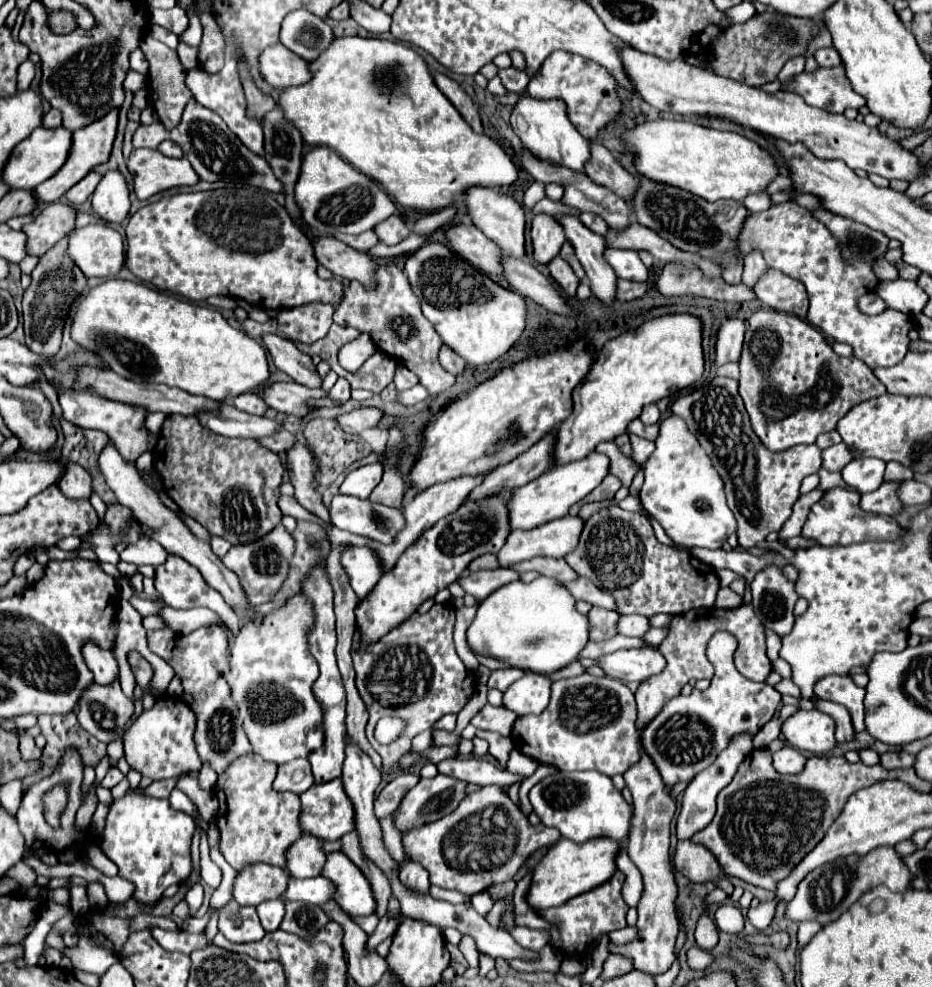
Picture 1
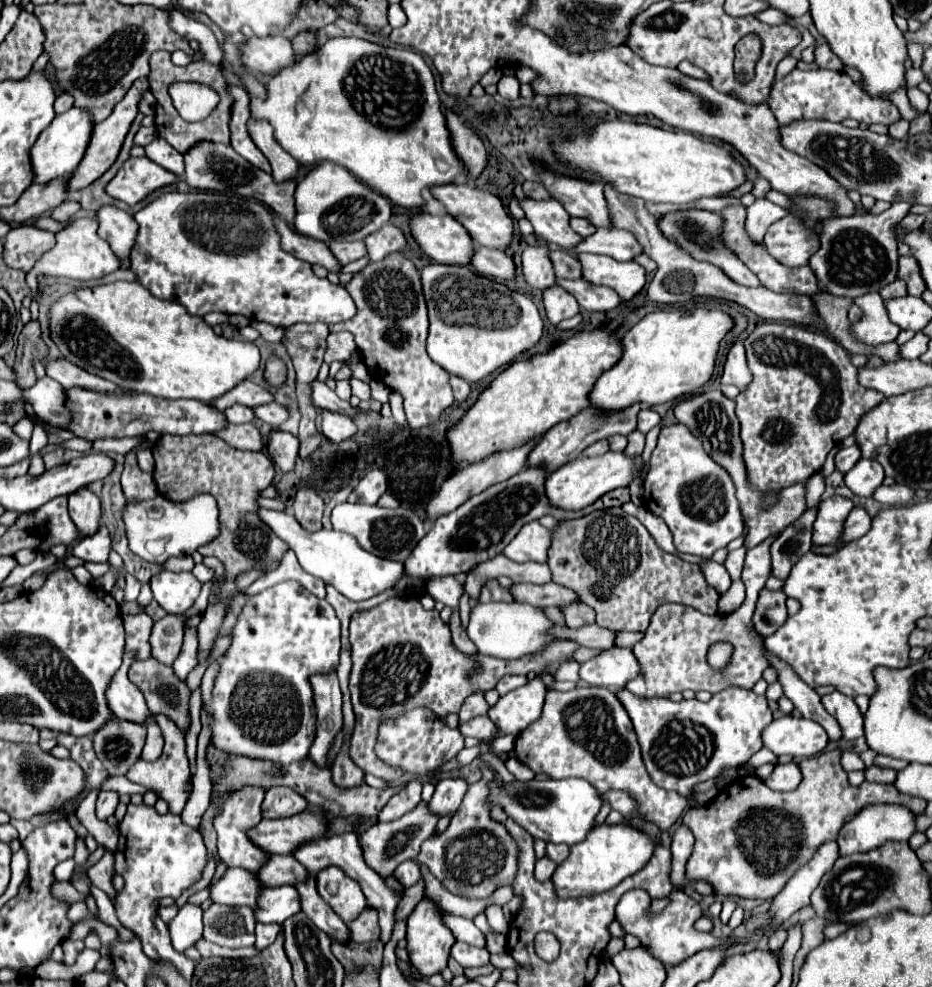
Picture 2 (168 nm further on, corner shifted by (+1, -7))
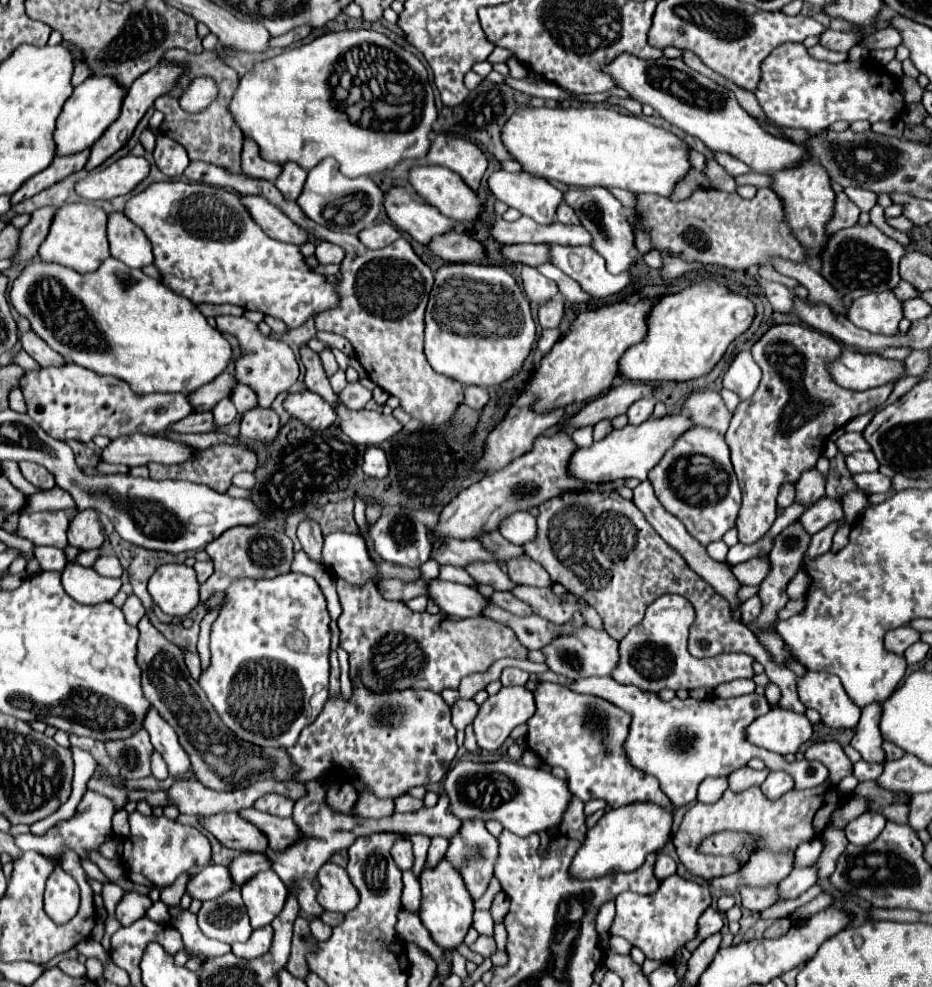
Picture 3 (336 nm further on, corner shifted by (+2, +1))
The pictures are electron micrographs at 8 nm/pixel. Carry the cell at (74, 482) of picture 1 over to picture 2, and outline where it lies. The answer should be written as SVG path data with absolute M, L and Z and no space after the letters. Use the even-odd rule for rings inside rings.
M80 489L70 495L68 501L70 519L74 521L78 533L82 537L90 537L100 527L100 501L88 489Z

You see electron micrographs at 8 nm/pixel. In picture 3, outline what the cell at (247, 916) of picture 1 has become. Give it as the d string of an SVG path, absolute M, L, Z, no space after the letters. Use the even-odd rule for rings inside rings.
M235 887L217 899L209 899L197 913L199 929L217 941L235 943L247 941L253 933L249 917L245 913L245 903L241 901L241 891Z

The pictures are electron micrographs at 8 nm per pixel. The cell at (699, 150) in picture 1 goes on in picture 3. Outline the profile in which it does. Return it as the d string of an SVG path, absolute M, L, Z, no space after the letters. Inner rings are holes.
M527 107L519 109L503 125L503 143L507 151L521 163L523 171L555 179L569 185L599 185L619 187L633 193L655 193L669 197L677 183L683 181L693 169L689 161L689 145L675 133L655 127L641 117L625 115L609 107L583 107L583 109L549 109L549 107Z

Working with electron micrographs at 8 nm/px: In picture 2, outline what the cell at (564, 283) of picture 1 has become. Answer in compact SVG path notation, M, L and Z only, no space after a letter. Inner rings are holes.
M554 285L554 289L546 289L544 309L546 309L546 317L552 325L558 325L562 319L570 319L576 313L580 313L580 307L574 301L574 297L570 297L570 293L562 293L558 289L558 285Z

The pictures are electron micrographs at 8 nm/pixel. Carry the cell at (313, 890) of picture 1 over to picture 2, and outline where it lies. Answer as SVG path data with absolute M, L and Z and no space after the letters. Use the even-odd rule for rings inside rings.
M282 885L282 887L260 891L254 917L258 923L282 925L286 919L290 919L298 911L300 911L298 891L292 885Z

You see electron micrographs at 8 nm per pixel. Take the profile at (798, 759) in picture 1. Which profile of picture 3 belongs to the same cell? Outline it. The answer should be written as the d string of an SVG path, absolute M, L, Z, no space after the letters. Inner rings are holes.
M769 771L767 779L761 785L761 791L769 799L779 799L789 789L793 789L793 777L789 773L785 773L785 771Z

